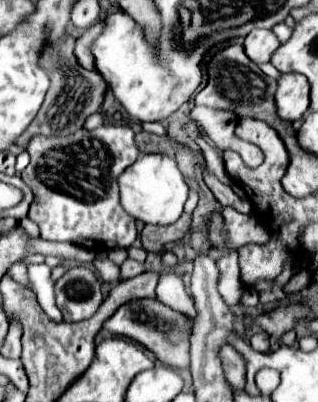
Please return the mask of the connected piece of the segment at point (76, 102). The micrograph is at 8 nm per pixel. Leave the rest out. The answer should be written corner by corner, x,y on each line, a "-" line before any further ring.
69,36
69,44
61,44
61,48
53,48
53,52
45,52
45,60
41,62
41,66
49,72
51,86
49,86
49,92
45,96
45,102
43,102
39,114
29,124
29,128
17,138
19,146
25,146
37,134
41,134
41,136
73,134
75,130
79,130
83,126
83,122
89,114
93,114
101,108
107,84
97,70
85,72
85,68
81,68
77,64
77,60
73,56
73,46
75,46
75,40

